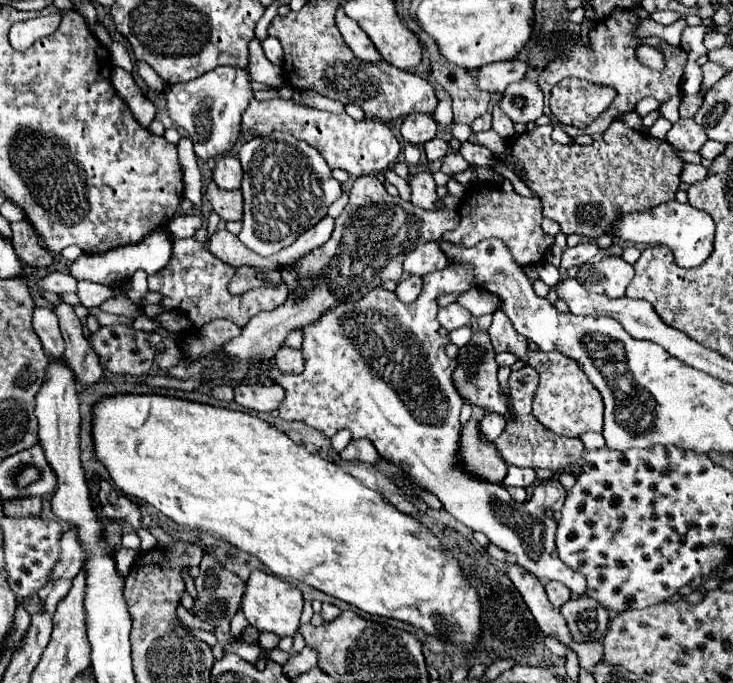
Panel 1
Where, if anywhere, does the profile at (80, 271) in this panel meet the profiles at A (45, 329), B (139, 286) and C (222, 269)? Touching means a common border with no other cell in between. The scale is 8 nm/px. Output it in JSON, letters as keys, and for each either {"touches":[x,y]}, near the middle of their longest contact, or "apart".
{"A":"apart","B":{"touches":[138,270]},"C":{"touches":[168,262]}}

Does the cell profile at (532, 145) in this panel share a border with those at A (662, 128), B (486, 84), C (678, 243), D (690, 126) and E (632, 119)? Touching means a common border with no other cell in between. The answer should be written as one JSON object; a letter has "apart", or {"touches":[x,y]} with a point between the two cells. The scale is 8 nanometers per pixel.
{"A":{"touches":[654,136]},"B":"apart","C":{"touches":[639,210]},"D":{"touches":[671,145]},"E":{"touches":[629,126]}}

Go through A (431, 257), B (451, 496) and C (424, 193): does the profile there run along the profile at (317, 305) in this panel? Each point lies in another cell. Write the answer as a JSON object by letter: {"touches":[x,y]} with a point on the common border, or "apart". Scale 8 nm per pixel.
{"A":{"touches":[412,250]},"B":{"touches":[338,305]},"C":{"touches":[423,208]}}

